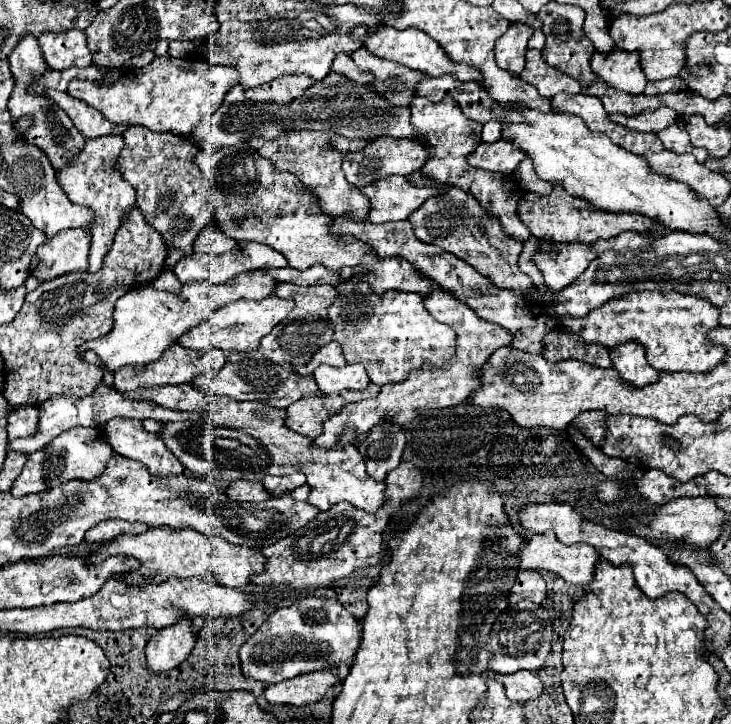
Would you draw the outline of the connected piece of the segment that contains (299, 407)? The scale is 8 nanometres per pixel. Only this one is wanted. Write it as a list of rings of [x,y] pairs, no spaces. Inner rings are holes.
[[[313,396],[293,402],[287,410],[285,424],[303,436],[319,436],[323,432],[323,410],[313,410]]]

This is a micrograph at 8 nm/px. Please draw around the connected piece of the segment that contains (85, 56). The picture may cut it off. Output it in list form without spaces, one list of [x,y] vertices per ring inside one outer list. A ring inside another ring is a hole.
[[[81,30],[47,32],[39,36],[43,58],[51,70],[65,70],[69,66],[87,68],[93,64],[91,52]]]

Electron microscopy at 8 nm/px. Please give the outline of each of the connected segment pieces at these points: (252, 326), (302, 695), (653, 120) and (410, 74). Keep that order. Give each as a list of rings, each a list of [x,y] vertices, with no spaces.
[[[271,294],[271,298],[263,298],[259,302],[255,302],[255,300],[231,302],[223,308],[219,308],[209,320],[201,322],[199,326],[195,326],[187,334],[183,334],[183,338],[179,338],[179,344],[195,348],[195,350],[199,350],[199,348],[221,348],[223,352],[241,350],[252,358],[253,350],[257,350],[259,347],[259,340],[263,336],[267,336],[283,318],[287,318],[287,314],[293,310],[293,306],[295,306],[293,300],[283,300],[273,294]]]
[[[327,668],[323,672],[309,672],[279,684],[269,684],[265,688],[265,698],[269,704],[307,706],[311,702],[319,702],[319,698],[323,698],[327,690],[337,682],[339,682],[337,668]]]
[[[661,106],[657,110],[649,110],[649,112],[643,112],[639,116],[633,116],[633,118],[627,118],[623,114],[611,114],[609,118],[613,122],[619,122],[619,124],[629,126],[629,128],[639,130],[639,132],[659,132],[659,130],[667,128],[669,124],[673,124],[677,120],[677,114],[675,114],[675,110]]]
[[[365,48],[355,50],[351,58],[361,70],[375,74],[375,82],[371,82],[371,86],[375,86],[375,92],[383,94],[383,98],[393,106],[409,106],[415,98],[415,86],[427,78],[427,74],[419,74],[419,70],[399,68],[397,62],[367,54]]]

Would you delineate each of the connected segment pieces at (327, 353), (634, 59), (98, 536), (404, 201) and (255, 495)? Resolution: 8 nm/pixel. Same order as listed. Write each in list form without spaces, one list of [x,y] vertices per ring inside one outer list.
[[[329,342],[321,350],[315,352],[315,356],[309,362],[309,372],[313,372],[321,364],[329,364],[329,366],[343,366],[345,364],[343,350],[341,350],[341,346],[337,342]]]
[[[617,46],[607,54],[595,50],[591,56],[591,70],[609,86],[627,94],[643,94],[643,88],[649,82],[643,74],[639,52],[619,50]]]
[[[103,520],[87,531],[84,541],[90,544],[109,542],[119,534],[141,534],[149,526],[141,522],[123,522],[123,520]]]
[[[391,176],[379,182],[373,182],[361,192],[371,202],[369,222],[385,224],[393,220],[407,220],[427,198],[433,198],[437,192],[445,192],[449,186],[413,186],[407,178]]]
[[[247,480],[231,482],[227,486],[225,494],[227,494],[227,498],[241,500],[241,502],[261,502],[261,500],[269,498],[269,494],[265,492],[261,482],[247,482]]]

